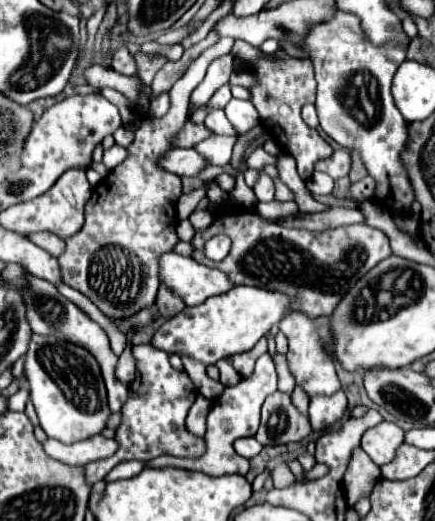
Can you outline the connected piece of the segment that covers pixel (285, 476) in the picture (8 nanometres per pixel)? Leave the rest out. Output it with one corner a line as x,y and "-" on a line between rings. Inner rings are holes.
284,463
274,469
272,479
274,479
274,487
286,487
286,485
292,485
294,483
294,475
288,469
288,465
284,465

